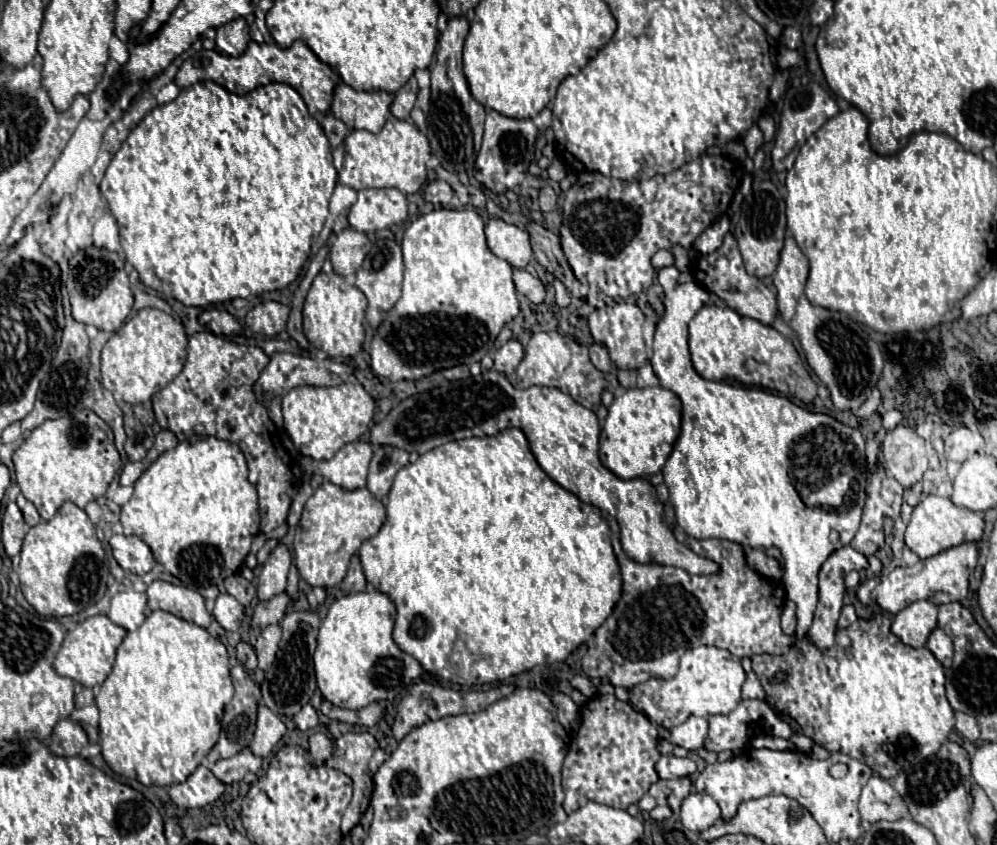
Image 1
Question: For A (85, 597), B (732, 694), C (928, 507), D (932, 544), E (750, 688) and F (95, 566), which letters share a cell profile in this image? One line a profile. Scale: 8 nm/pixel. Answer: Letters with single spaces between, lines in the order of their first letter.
A F
B
C D
E

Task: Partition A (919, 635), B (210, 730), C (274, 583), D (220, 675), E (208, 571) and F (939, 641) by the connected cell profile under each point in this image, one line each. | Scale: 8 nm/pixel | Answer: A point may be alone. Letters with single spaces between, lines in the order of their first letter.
A
B D
C
E
F

